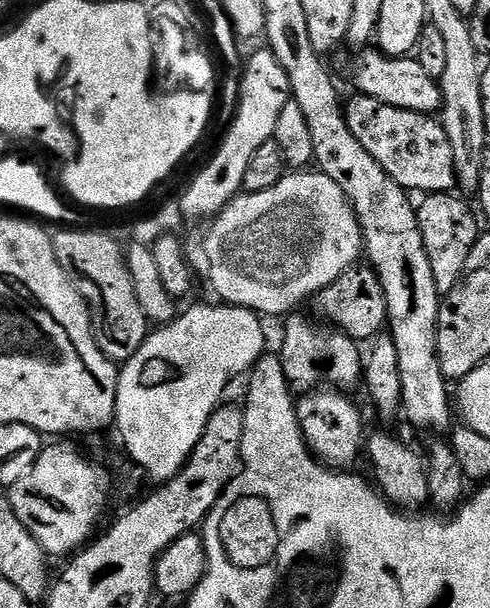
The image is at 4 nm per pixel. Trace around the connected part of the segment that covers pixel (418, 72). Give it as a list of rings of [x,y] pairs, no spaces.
[[[364,49],[359,52],[356,64],[352,67],[352,83],[356,86],[355,90],[361,95],[369,95],[386,105],[394,105],[398,109],[410,109],[423,115],[432,115],[439,112],[442,107],[442,93],[437,79],[430,77],[426,69],[414,57],[397,57],[386,55],[379,49]]]

